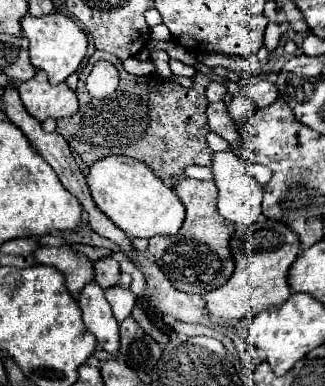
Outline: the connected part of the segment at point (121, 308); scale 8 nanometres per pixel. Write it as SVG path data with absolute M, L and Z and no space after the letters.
M121 286L107 288L107 290L105 290L105 298L107 298L107 302L111 304L113 314L115 314L115 318L117 318L119 322L123 322L123 320L131 314L131 310L133 310L133 306L135 306L135 296L133 296L133 292L131 292L131 290L125 290L125 288L121 288Z

